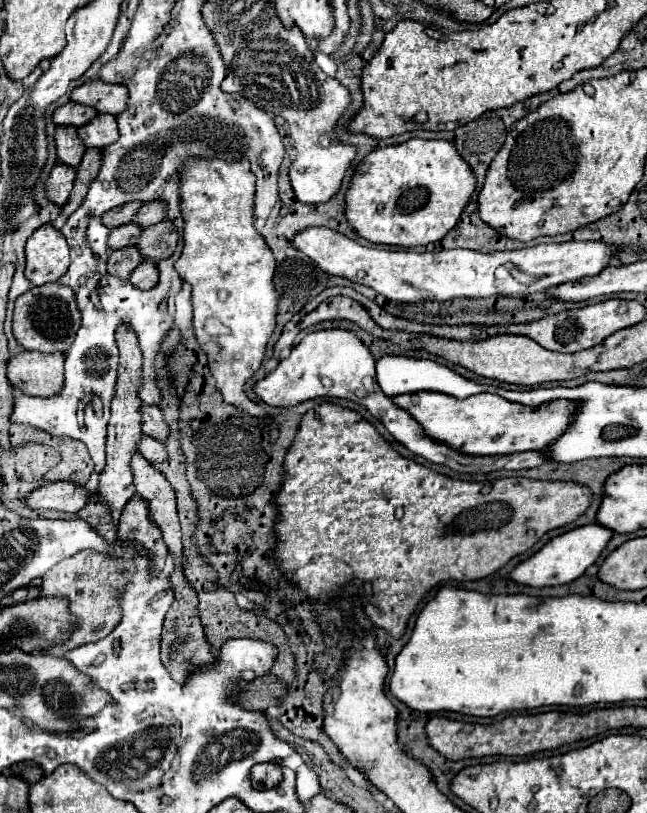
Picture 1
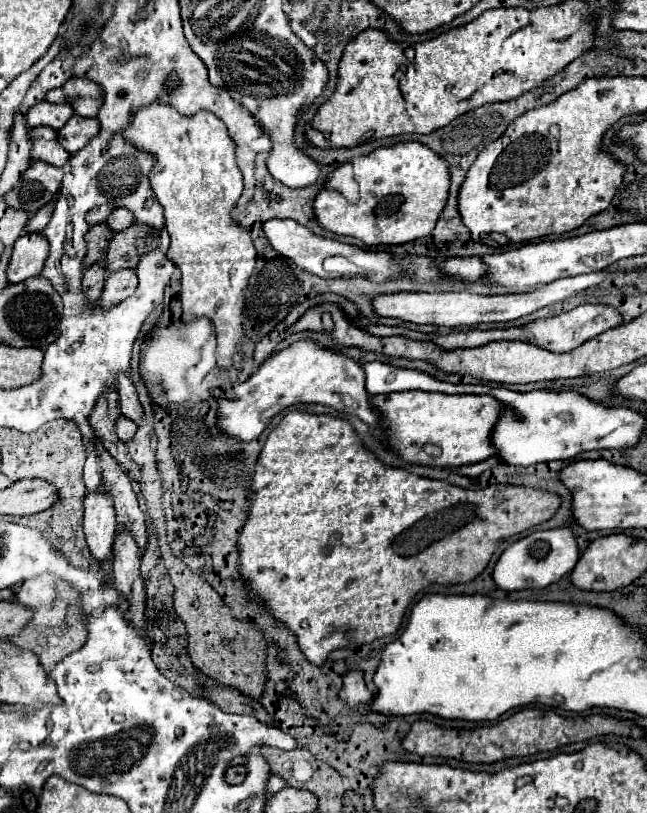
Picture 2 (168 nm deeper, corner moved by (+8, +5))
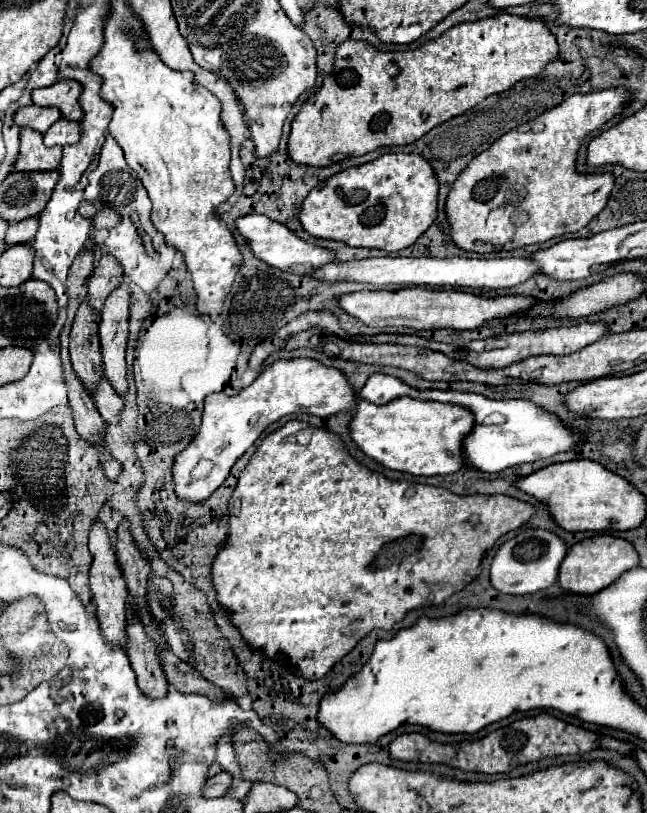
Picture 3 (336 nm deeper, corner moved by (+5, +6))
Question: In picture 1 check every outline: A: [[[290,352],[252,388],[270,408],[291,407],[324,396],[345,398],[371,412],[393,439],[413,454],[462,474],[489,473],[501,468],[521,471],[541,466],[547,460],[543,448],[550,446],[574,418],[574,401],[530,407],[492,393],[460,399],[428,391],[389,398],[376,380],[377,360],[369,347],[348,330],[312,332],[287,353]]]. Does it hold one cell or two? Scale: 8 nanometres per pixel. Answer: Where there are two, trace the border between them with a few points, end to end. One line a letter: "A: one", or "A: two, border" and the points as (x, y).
A: two, border (391, 398), (431, 440), (468, 456), (503, 456), (528, 450), (542, 452)

